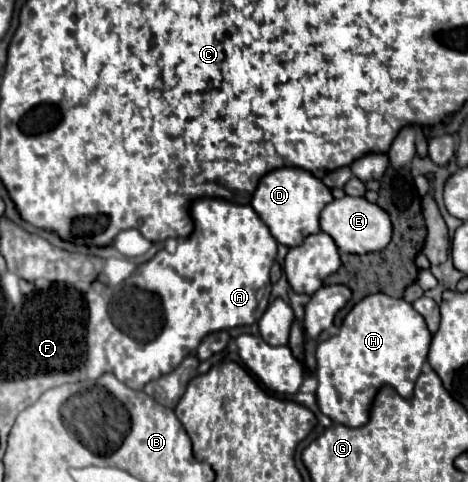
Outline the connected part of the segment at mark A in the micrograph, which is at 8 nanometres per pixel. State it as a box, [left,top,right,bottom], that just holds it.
[86,197,276,389]

